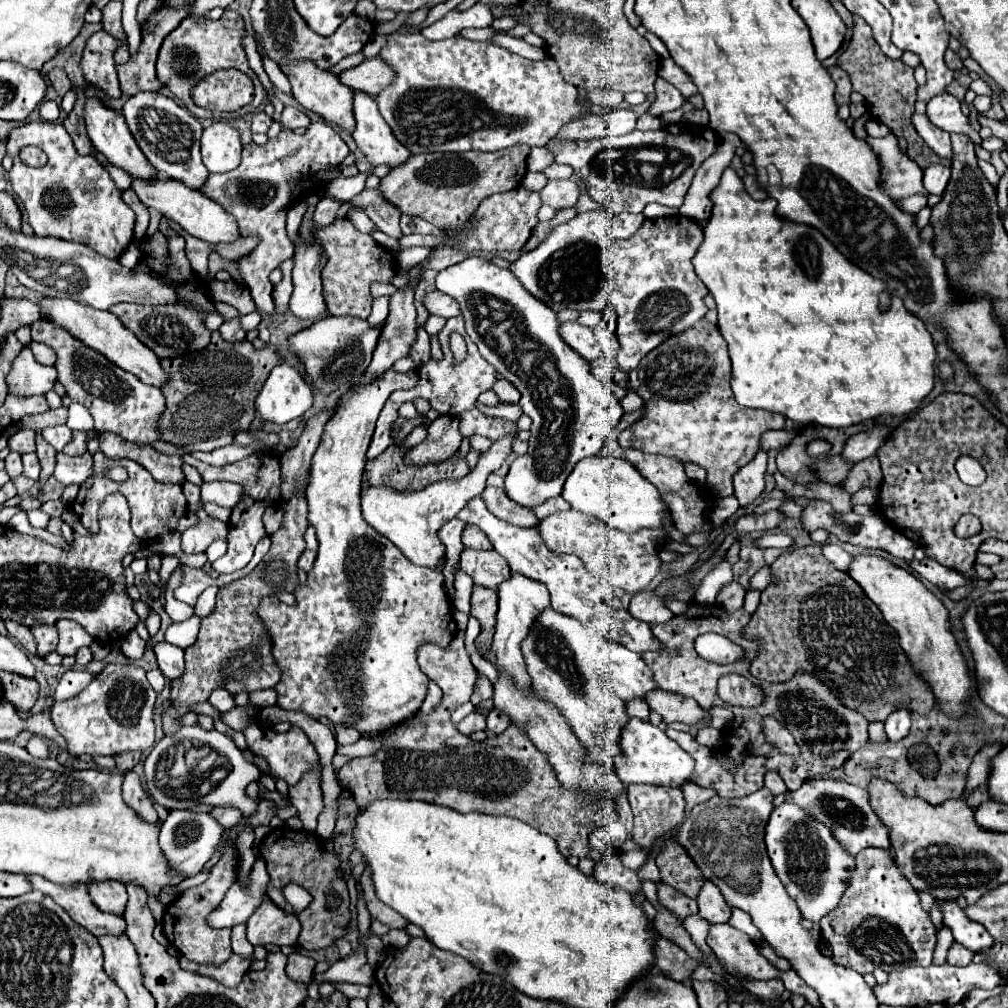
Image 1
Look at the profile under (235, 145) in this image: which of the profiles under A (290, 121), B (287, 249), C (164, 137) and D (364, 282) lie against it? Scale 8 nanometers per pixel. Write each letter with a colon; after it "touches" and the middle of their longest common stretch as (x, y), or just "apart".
A: apart
B: touches (232, 168)
C: touches (200, 153)
D: apart

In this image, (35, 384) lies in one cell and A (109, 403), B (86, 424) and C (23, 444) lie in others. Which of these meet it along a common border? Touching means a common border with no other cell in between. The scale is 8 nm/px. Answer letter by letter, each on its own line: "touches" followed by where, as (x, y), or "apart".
A: touches (56, 372)
B: apart
C: apart

